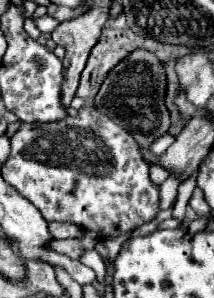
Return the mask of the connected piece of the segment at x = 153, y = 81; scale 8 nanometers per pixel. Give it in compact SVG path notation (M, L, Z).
M136 50L128 60L122 60L110 74L108 80L104 80L100 92L96 94L94 106L102 110L108 118L116 120L122 128L128 128L132 132L132 138L140 146L150 146L154 138L168 132L170 126L170 114L164 104L164 92L166 92L166 76L160 60L146 52Z

